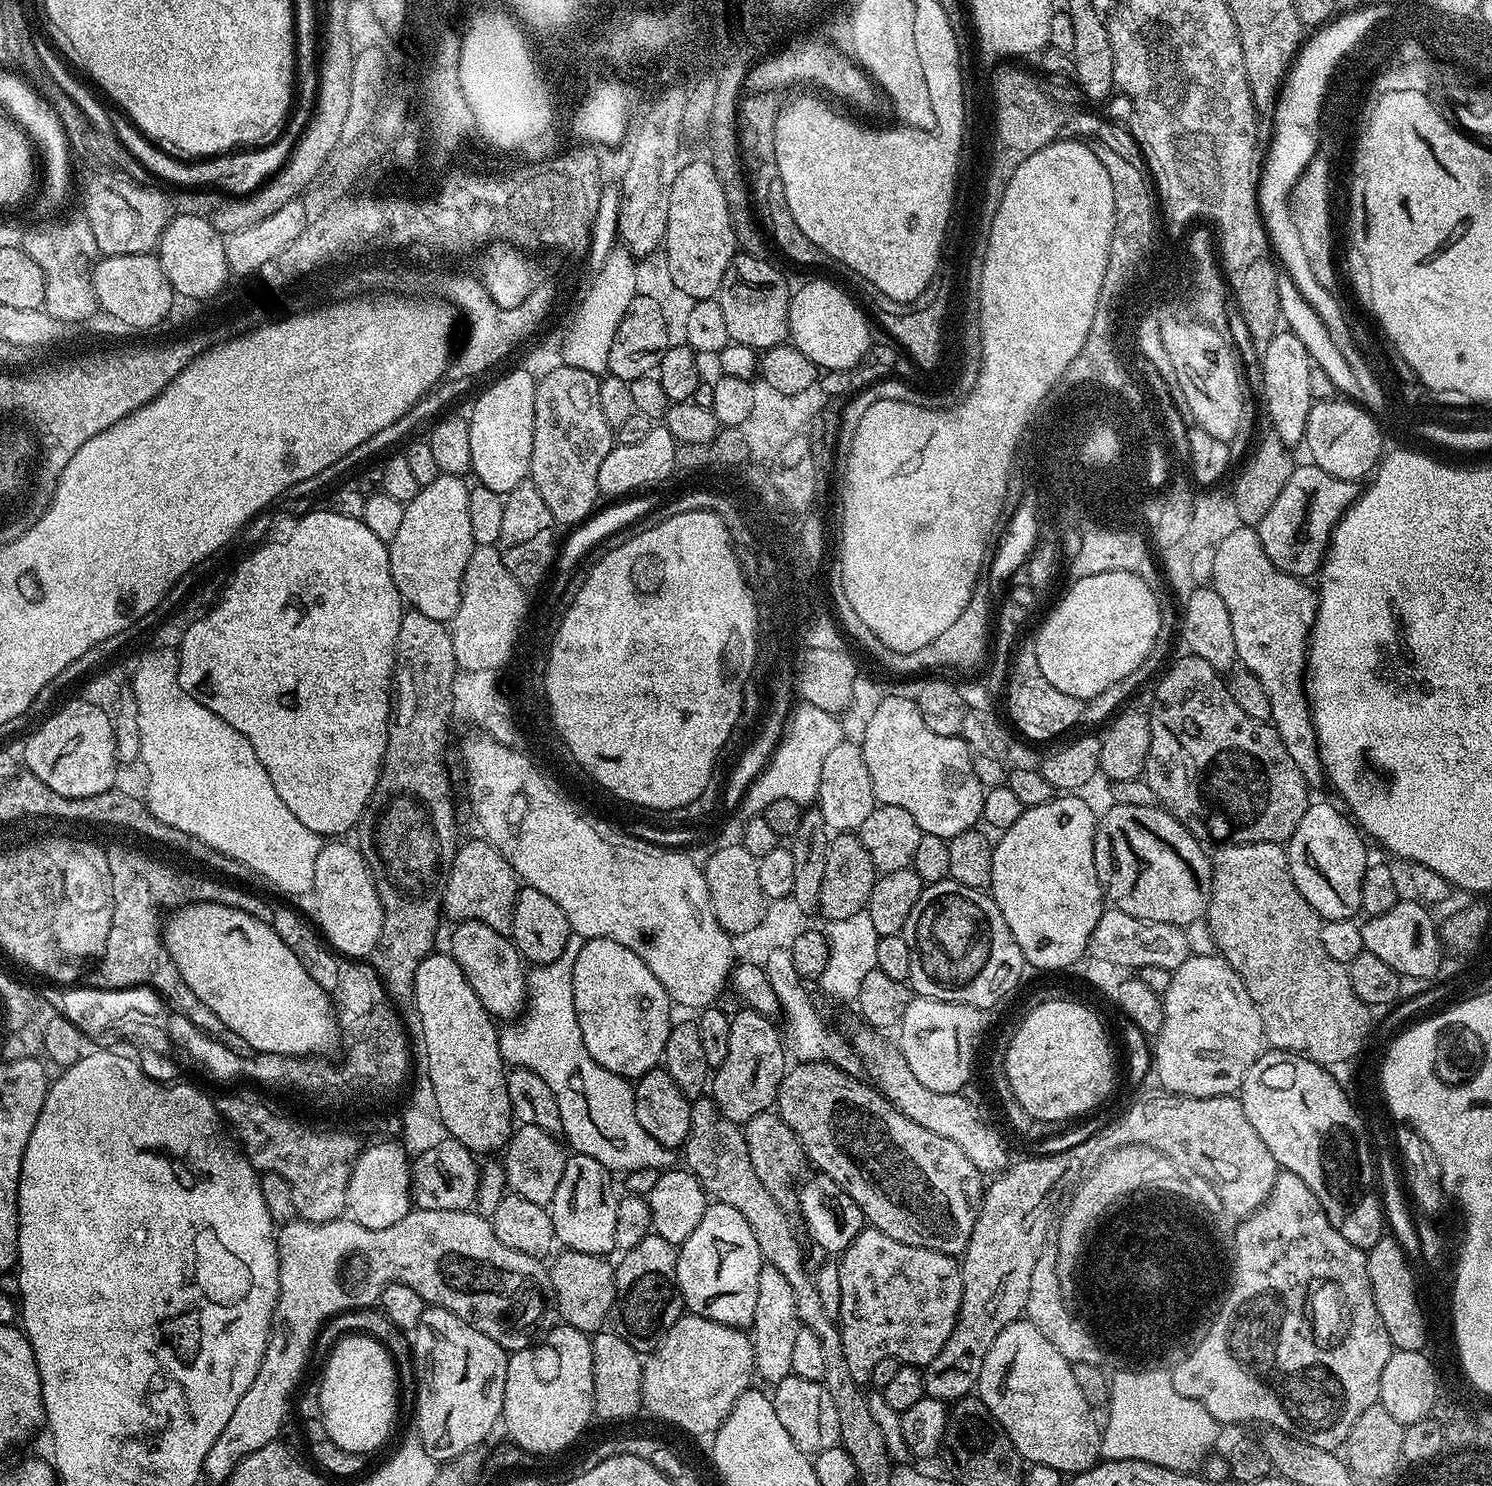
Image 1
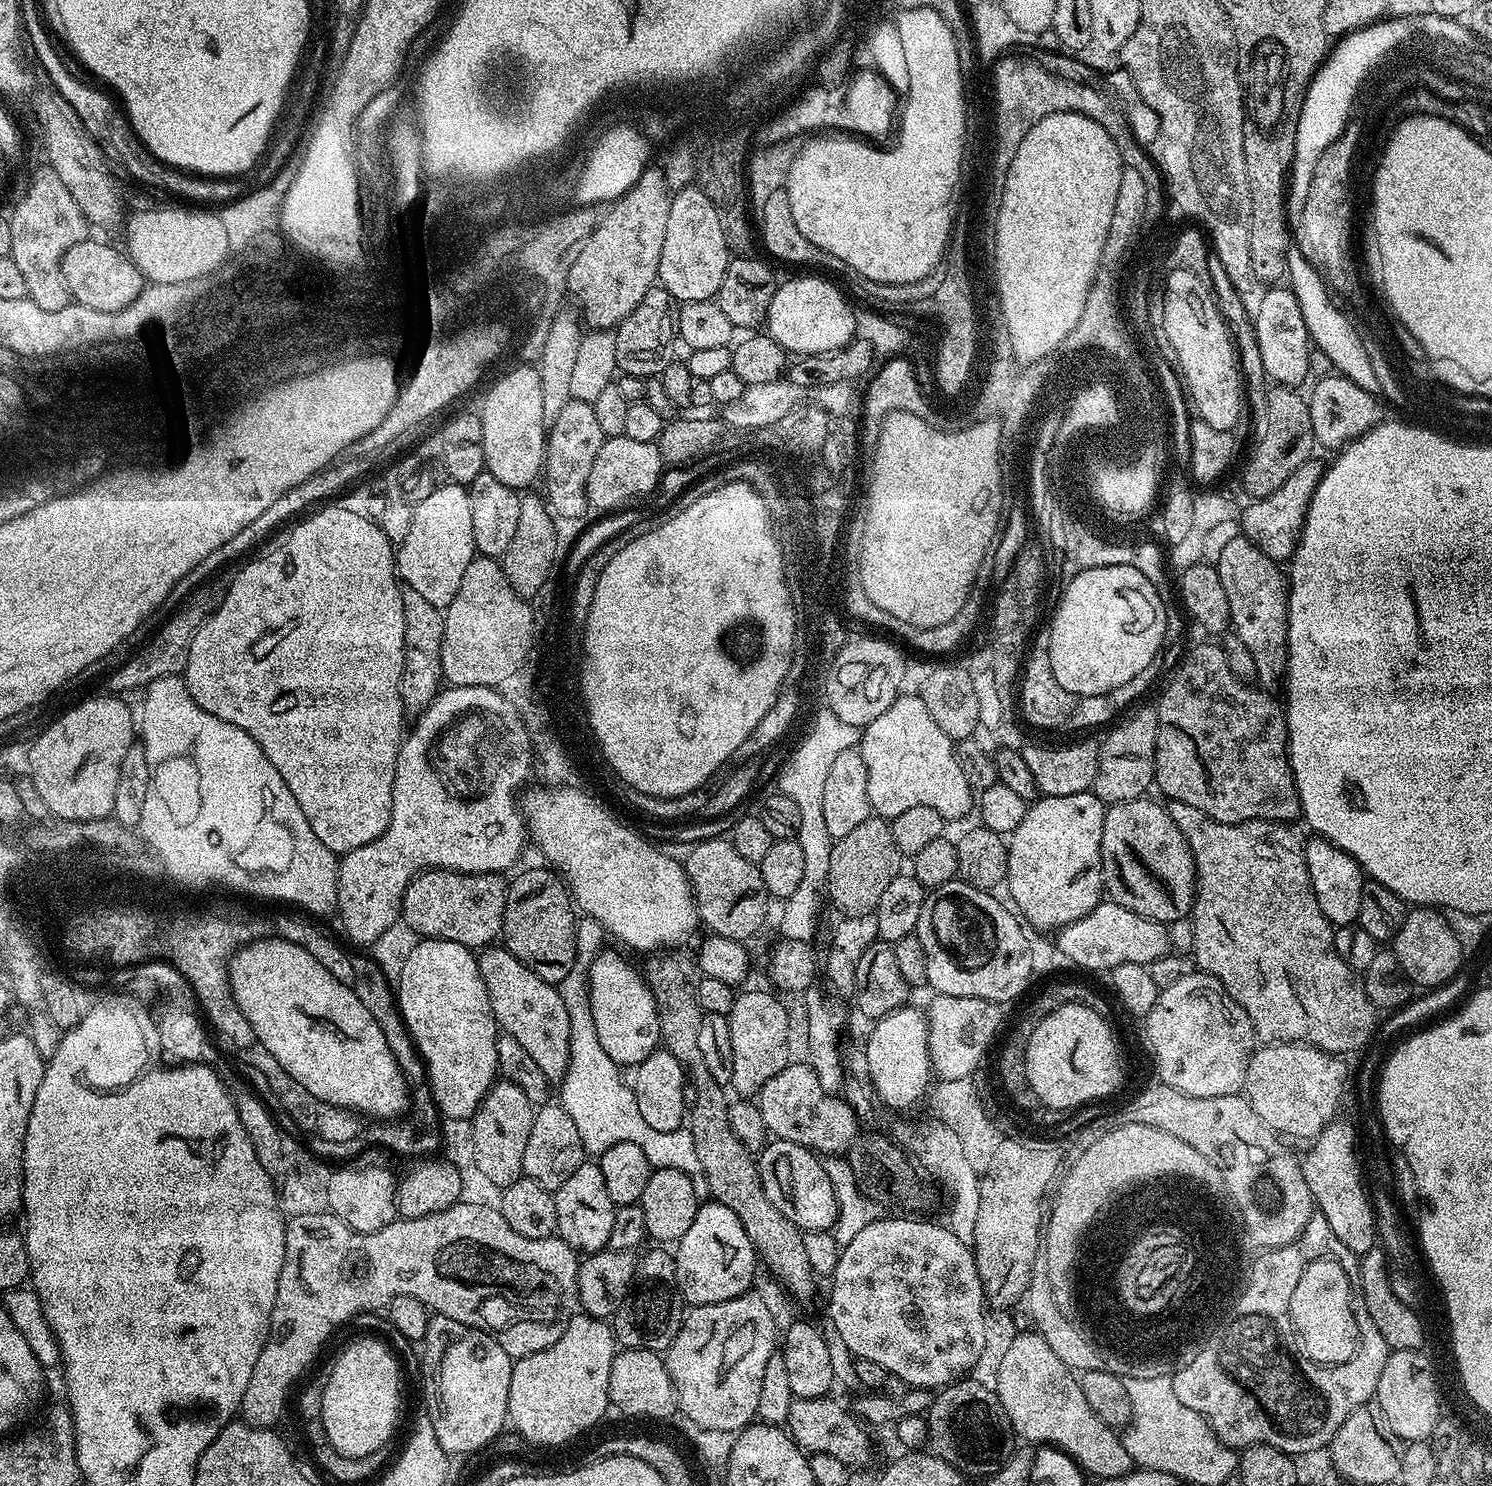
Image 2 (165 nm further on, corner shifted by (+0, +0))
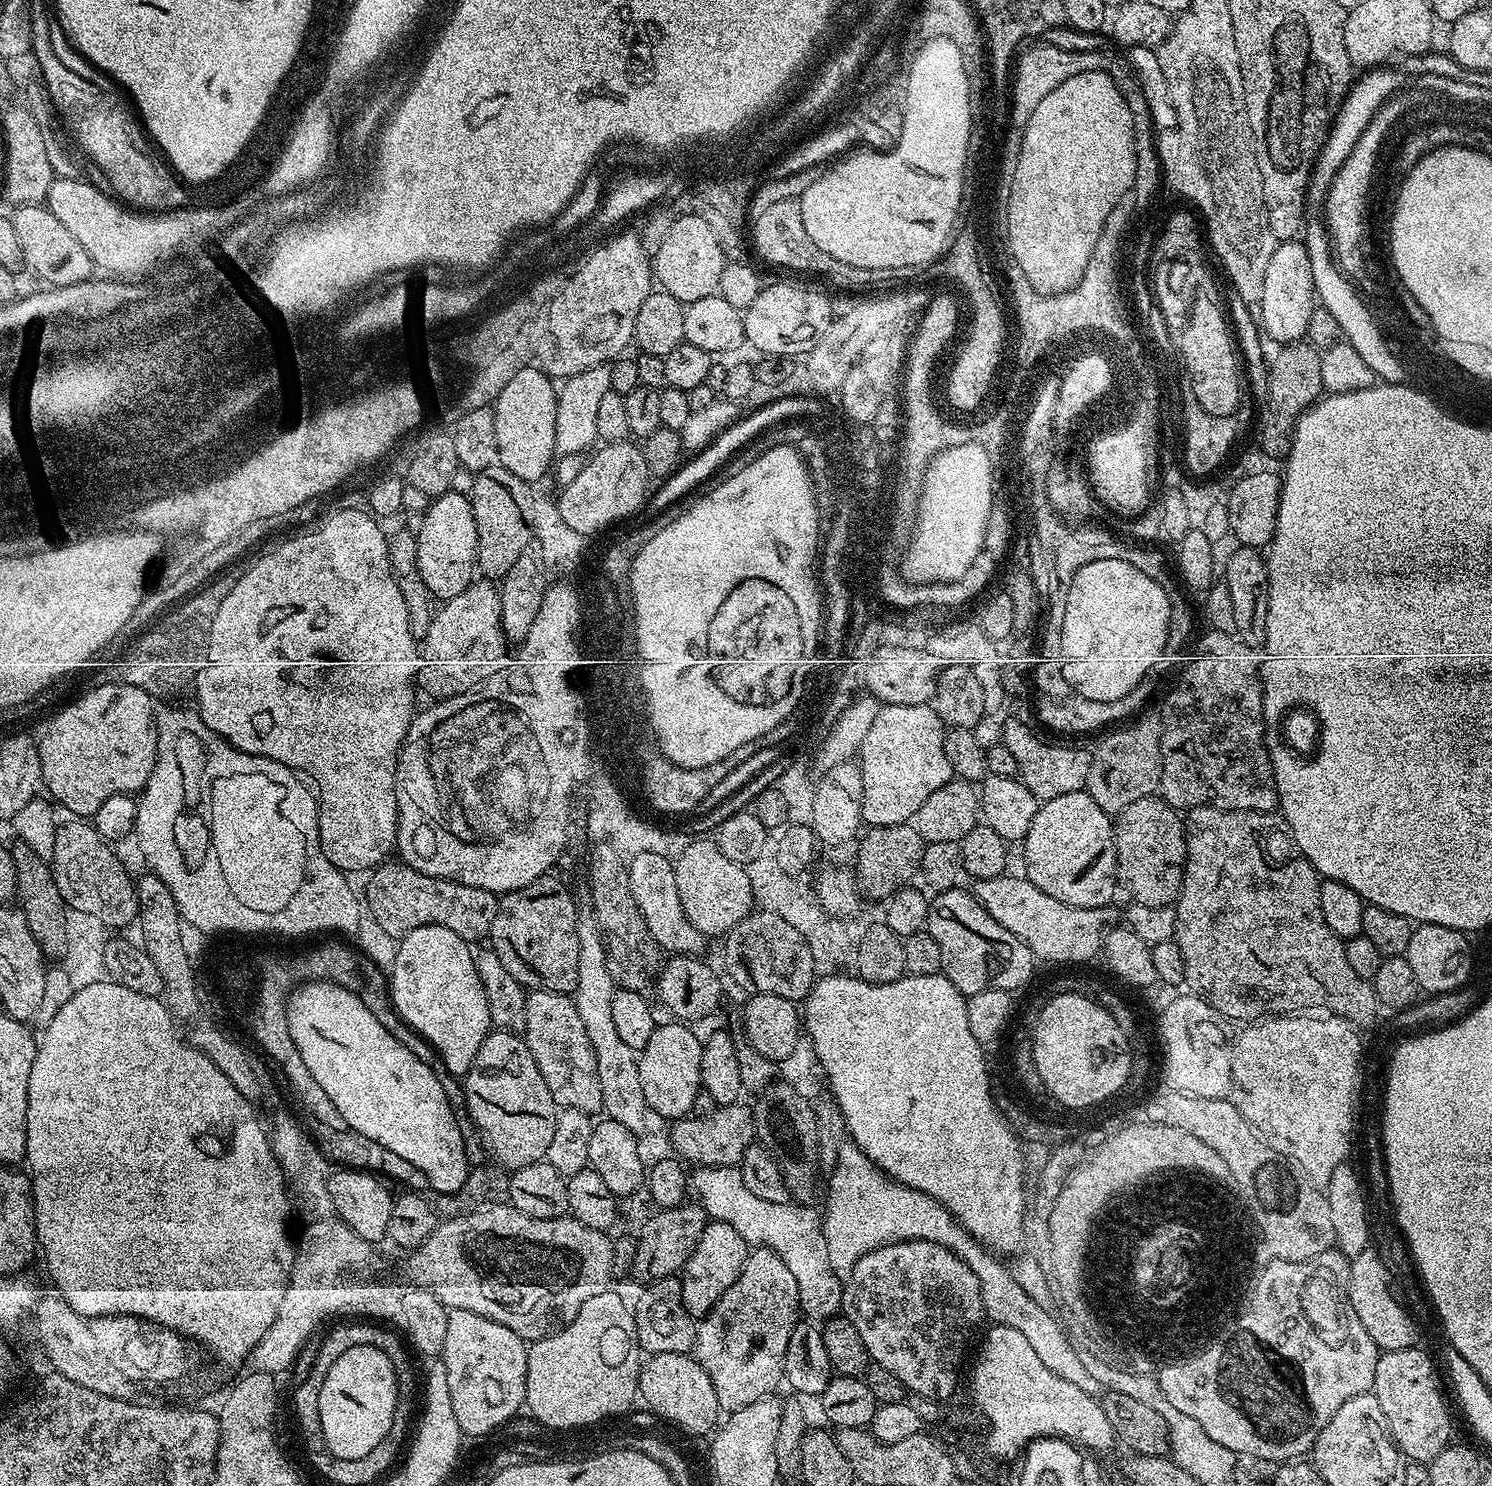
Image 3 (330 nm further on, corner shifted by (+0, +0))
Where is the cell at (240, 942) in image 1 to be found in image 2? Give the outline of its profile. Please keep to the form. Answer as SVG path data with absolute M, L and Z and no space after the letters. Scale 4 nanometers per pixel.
M279 938L251 941L231 953L227 973L234 1002L246 1014L246 1022L250 1022L257 1041L274 1054L279 1066L298 1086L310 1090L323 1104L347 1108L364 1118L376 1116L372 1118L380 1122L392 1122L407 1113L404 1111L408 1108L410 1083L395 1061L374 1014L362 1006L349 985L334 978L302 945Z

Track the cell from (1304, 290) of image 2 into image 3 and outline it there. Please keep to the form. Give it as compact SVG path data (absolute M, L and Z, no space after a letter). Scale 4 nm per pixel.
M1312 228L1312 232L1302 232L1302 243L1310 254L1310 266L1314 274L1314 286L1319 307L1334 314L1334 319L1340 327L1341 337L1347 344L1354 346L1354 350L1358 350L1358 355L1366 361L1366 366L1370 366L1370 370L1374 370L1377 381L1388 386L1403 385L1406 380L1406 365L1390 345L1384 328L1374 325L1372 319L1369 319L1368 312L1361 307L1362 298L1357 288L1341 280L1328 232L1320 232L1320 228Z

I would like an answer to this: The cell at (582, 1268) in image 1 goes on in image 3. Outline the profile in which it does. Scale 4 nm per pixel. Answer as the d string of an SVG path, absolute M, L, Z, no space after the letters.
M685 1202L677 1206L677 1208L665 1208L655 1213L644 1224L644 1229L638 1232L638 1243L636 1245L636 1253L632 1262L633 1277L640 1279L640 1282L651 1282L661 1280L667 1276L676 1276L684 1267L684 1263L690 1258L690 1254L694 1250L694 1246L698 1242L698 1238L702 1238L702 1230L706 1223L706 1213L699 1203Z

